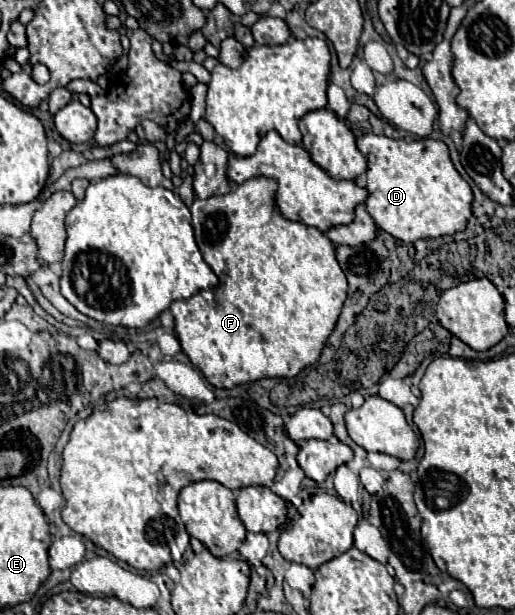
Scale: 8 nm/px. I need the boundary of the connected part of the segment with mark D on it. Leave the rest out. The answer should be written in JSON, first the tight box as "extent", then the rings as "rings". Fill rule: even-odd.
{"extent":[357,134,471,242],"rings":[[[377,134],[357,138],[357,148],[367,156],[365,208],[373,222],[401,242],[439,238],[463,230],[471,216],[471,186],[453,168],[443,142],[395,140]]]}

